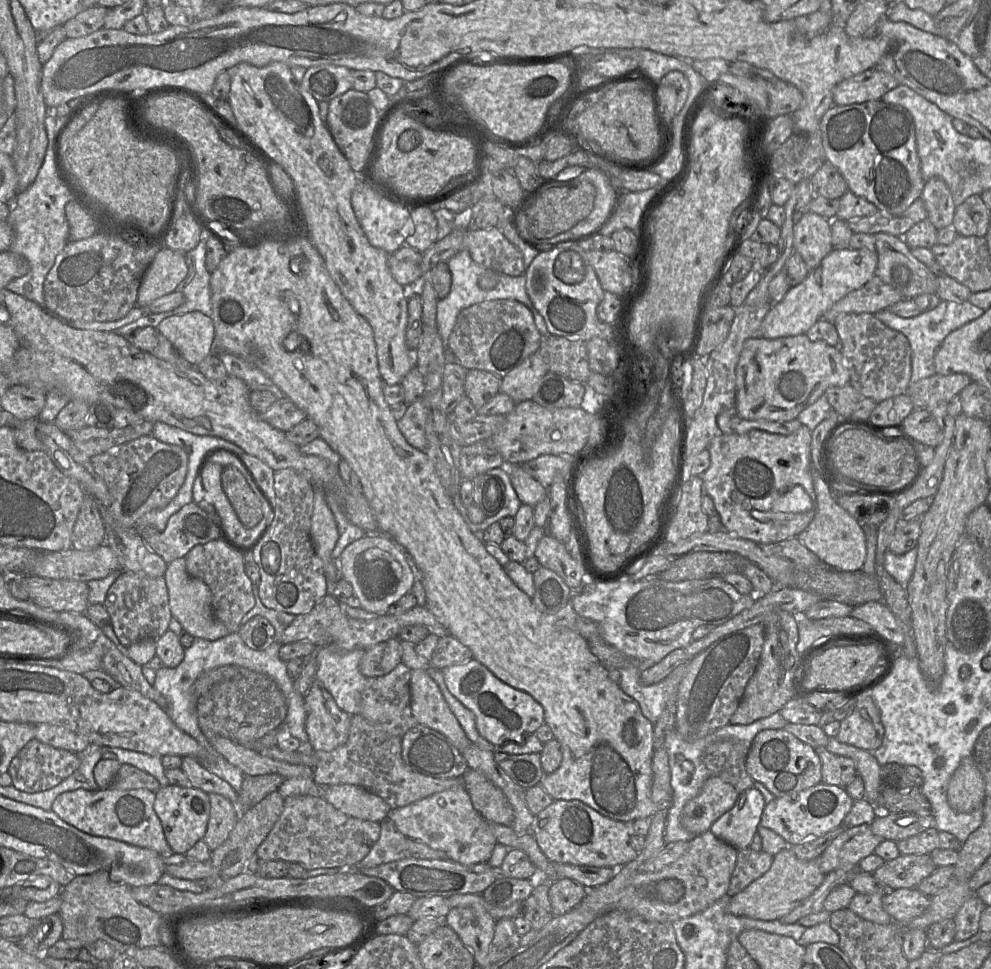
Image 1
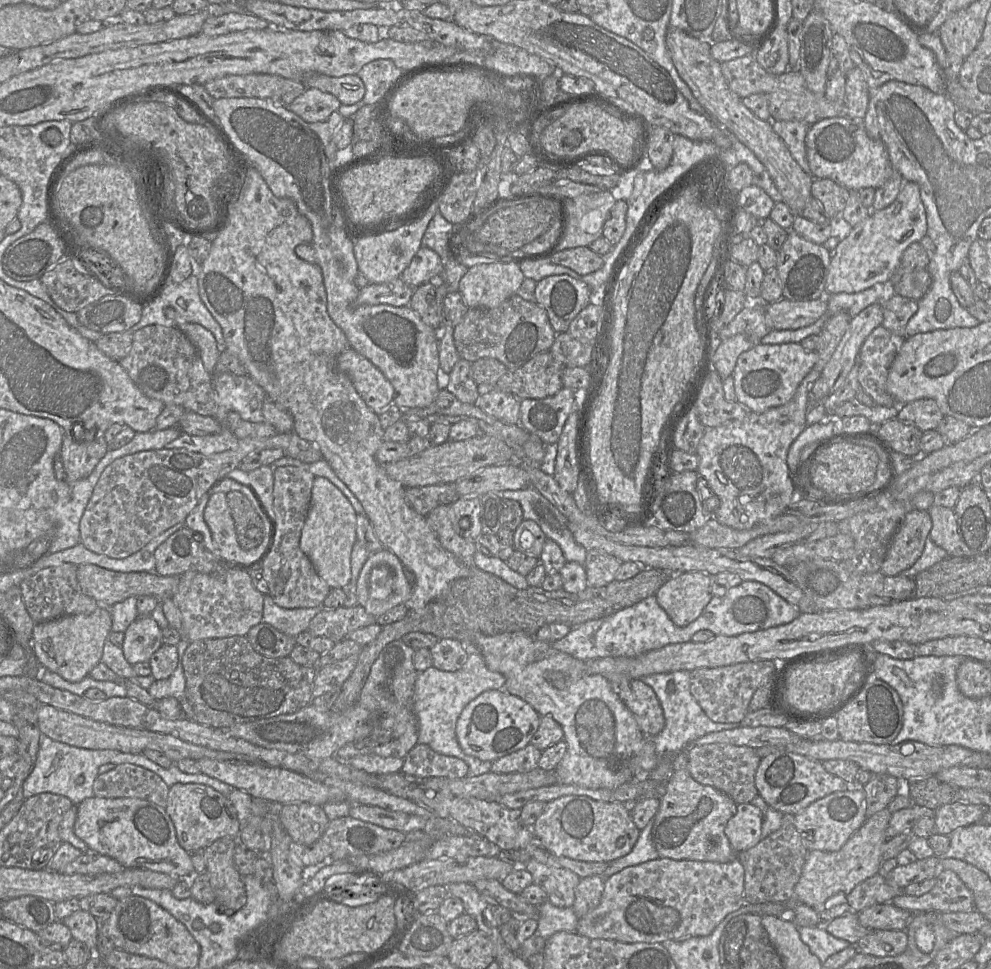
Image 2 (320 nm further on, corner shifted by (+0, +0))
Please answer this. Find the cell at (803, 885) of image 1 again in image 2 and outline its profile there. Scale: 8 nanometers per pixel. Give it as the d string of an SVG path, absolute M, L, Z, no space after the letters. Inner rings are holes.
M887 807L873 816L867 818L865 823L849 838L843 847L835 852L820 850L808 851L805 863L802 868L799 881L794 888L794 900L805 904L815 910L825 908L825 903L839 893L847 895L858 884L879 873L882 864L881 849L887 841L886 829L891 819L892 813Z

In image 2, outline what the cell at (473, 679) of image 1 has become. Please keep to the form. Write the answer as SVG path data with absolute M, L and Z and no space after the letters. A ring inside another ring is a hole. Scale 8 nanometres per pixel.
M487 690L462 710L456 724L456 736L467 755L493 762L529 745L541 717L528 702L519 697L505 690Z

